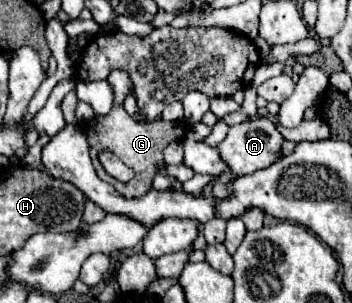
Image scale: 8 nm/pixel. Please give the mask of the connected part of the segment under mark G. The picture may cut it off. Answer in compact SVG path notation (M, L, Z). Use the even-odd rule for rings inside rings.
M112 70L112 74L108 76L108 84L112 86L114 92L114 104L112 110L104 116L94 116L90 122L82 124L82 130L88 138L88 146L90 146L90 158L92 164L96 168L96 174L112 184L124 198L140 198L144 196L150 188L152 188L152 178L156 174L156 166L162 164L162 148L168 146L170 142L182 142L186 136L186 126L182 122L152 122L152 124L138 124L134 118L128 116L128 112L124 110L122 102L126 98L126 94L132 92L132 82L128 78L128 74L124 70ZM102 150L110 150L114 152L126 166L130 166L134 170L134 178L126 184L118 182L116 178L108 176L102 168L102 164L98 162L98 152Z

